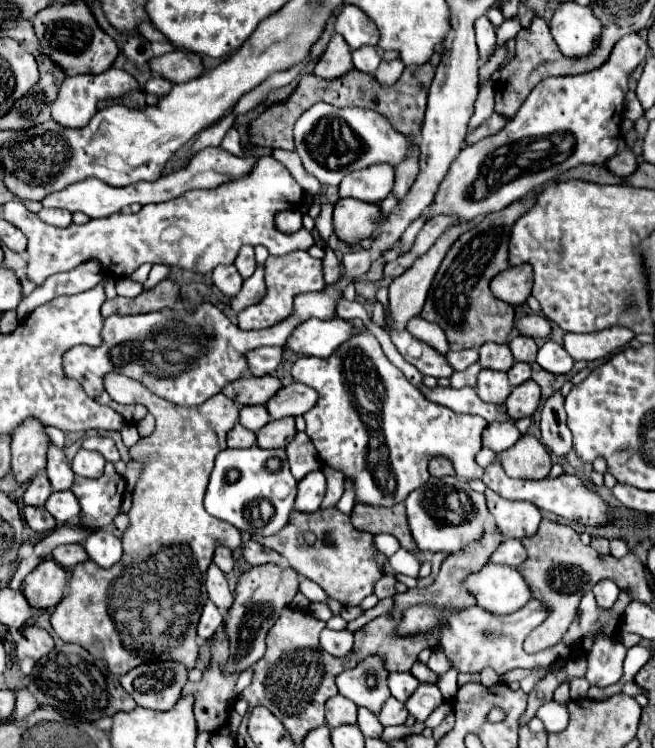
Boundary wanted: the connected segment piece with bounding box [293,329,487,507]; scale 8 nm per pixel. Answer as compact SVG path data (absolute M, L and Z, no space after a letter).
M369 329L359 331L347 343L339 347L327 359L301 357L293 365L293 379L305 383L319 393L317 407L307 411L307 437L317 449L321 461L329 467L343 471L345 477L353 477L355 493L359 503L375 503L383 507L393 507L405 501L405 497L421 487L429 479L427 461L435 455L445 455L453 461L453 467L463 479L483 477L483 469L475 463L475 455L481 449L481 433L487 421L479 415L461 415L443 405L427 401L417 387L413 387L405 375L385 357L379 341Z

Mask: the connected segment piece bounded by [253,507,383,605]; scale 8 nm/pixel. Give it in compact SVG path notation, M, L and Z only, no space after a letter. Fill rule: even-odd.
M329 507L325 511L319 509L315 513L293 511L287 527L283 527L279 535L267 539L253 535L253 539L281 553L297 573L315 581L331 599L337 599L341 605L359 605L367 595L373 593L375 581L383 575L375 563L377 549L373 547L373 535L357 531L351 525L349 515L341 513L335 507ZM305 531L315 533L317 541L313 545L307 545L303 541Z

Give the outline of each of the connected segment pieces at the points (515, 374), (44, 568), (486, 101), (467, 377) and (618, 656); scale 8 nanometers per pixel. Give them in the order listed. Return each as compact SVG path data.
M515 363L515 365L507 371L507 375L509 375L511 385L517 387L517 385L521 385L521 383L525 383L525 381L531 379L531 365L527 365L527 363Z
M45 559L35 567L35 571L27 575L21 591L31 607L49 609L61 601L65 587L67 587L65 569L59 563Z
M487 79L479 87L479 97L475 103L475 113L469 121L469 131L477 127L477 123L483 123L493 115L493 79Z
M473 363L471 367L467 367L465 371L455 371L451 375L451 387L455 389L461 389L461 387L475 387L477 383L477 373L481 371L481 365L479 363Z
M599 633L593 641L591 651L587 653L589 669L585 679L589 681L589 685L595 685L595 687L615 685L623 675L625 653L627 653L627 647L621 641L605 633Z

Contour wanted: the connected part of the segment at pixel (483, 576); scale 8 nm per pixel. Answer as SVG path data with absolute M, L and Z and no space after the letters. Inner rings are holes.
M485 565L467 577L465 587L475 595L477 605L499 615L509 615L531 599L531 589L521 571L509 565Z

